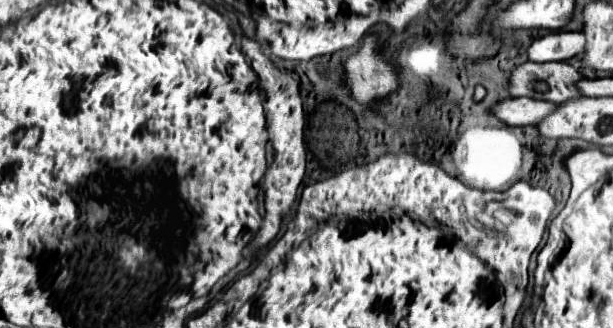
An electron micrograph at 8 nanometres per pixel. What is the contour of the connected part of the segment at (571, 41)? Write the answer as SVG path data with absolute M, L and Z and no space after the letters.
M582 31L548 33L530 45L528 57L530 57L530 61L536 61L536 63L568 61L568 59L580 55L584 51L584 47L586 47L586 37L582 35Z

